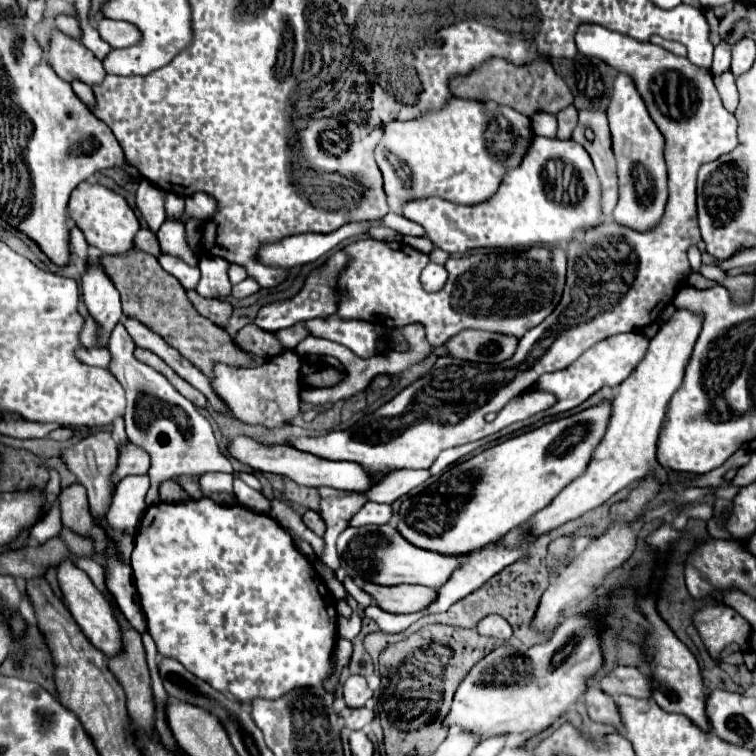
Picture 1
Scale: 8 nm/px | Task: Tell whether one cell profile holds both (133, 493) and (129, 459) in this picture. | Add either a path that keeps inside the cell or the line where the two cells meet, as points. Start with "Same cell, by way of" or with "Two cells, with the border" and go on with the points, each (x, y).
Two cells, with the border (114, 486), (118, 486), (119, 482), (122, 481), (122, 479), (124, 479), (124, 477), (127, 477), (128, 475), (139, 475), (148, 472)

